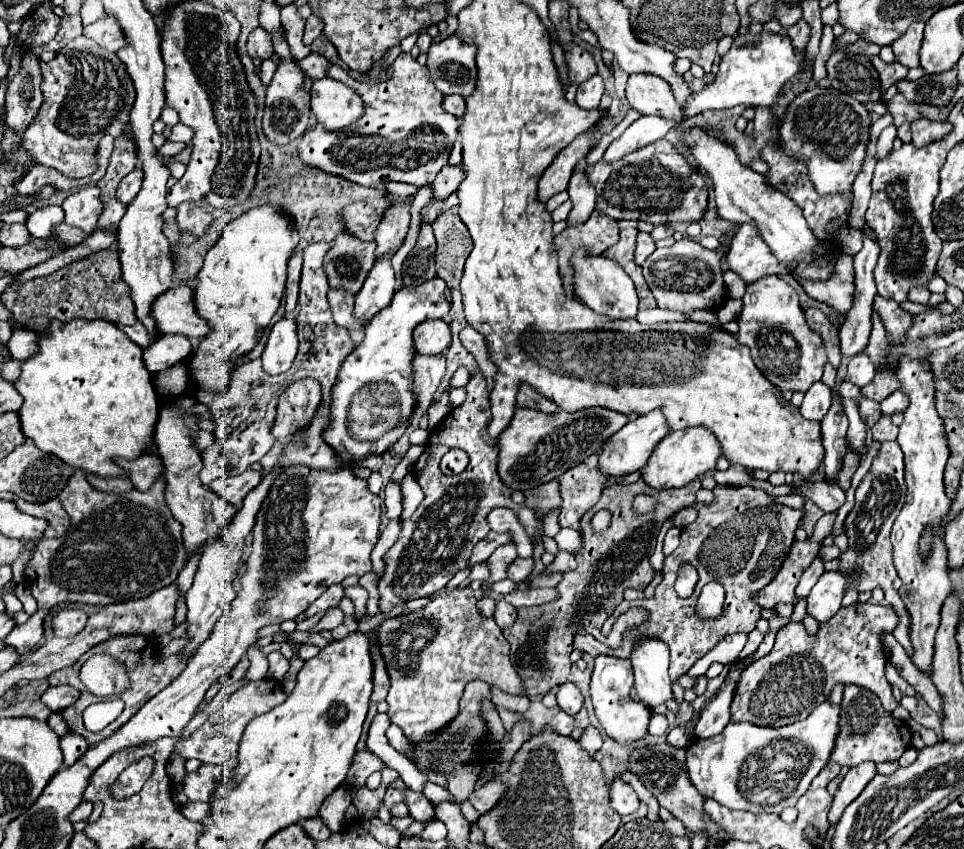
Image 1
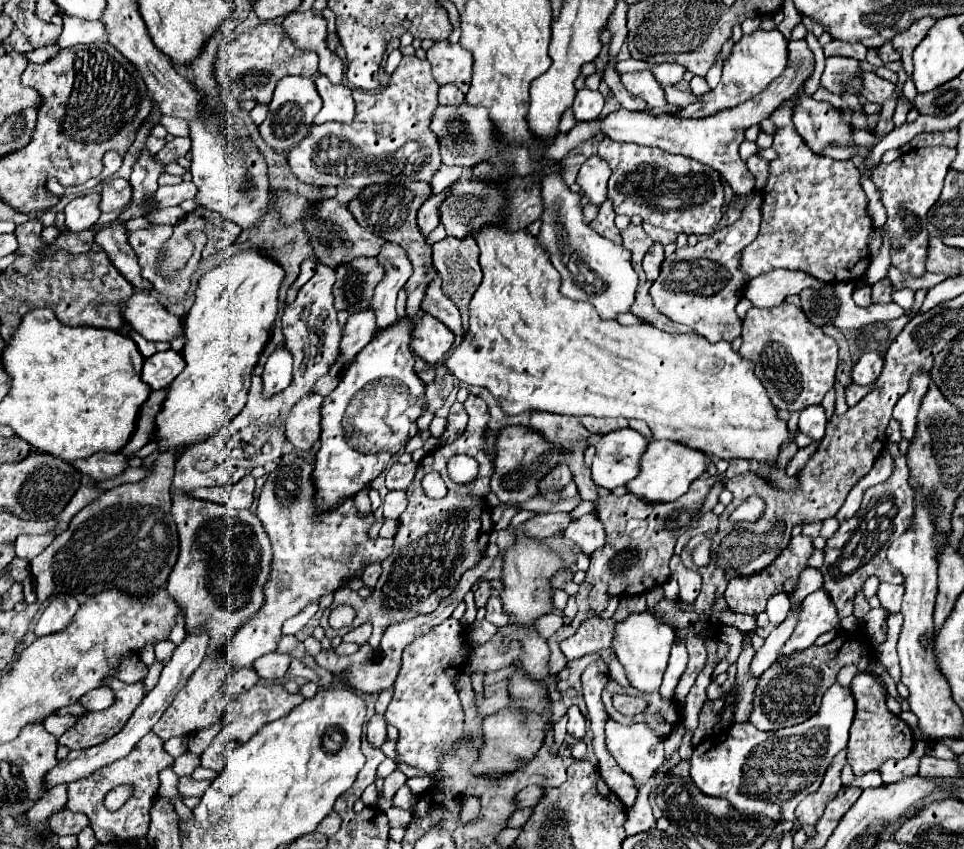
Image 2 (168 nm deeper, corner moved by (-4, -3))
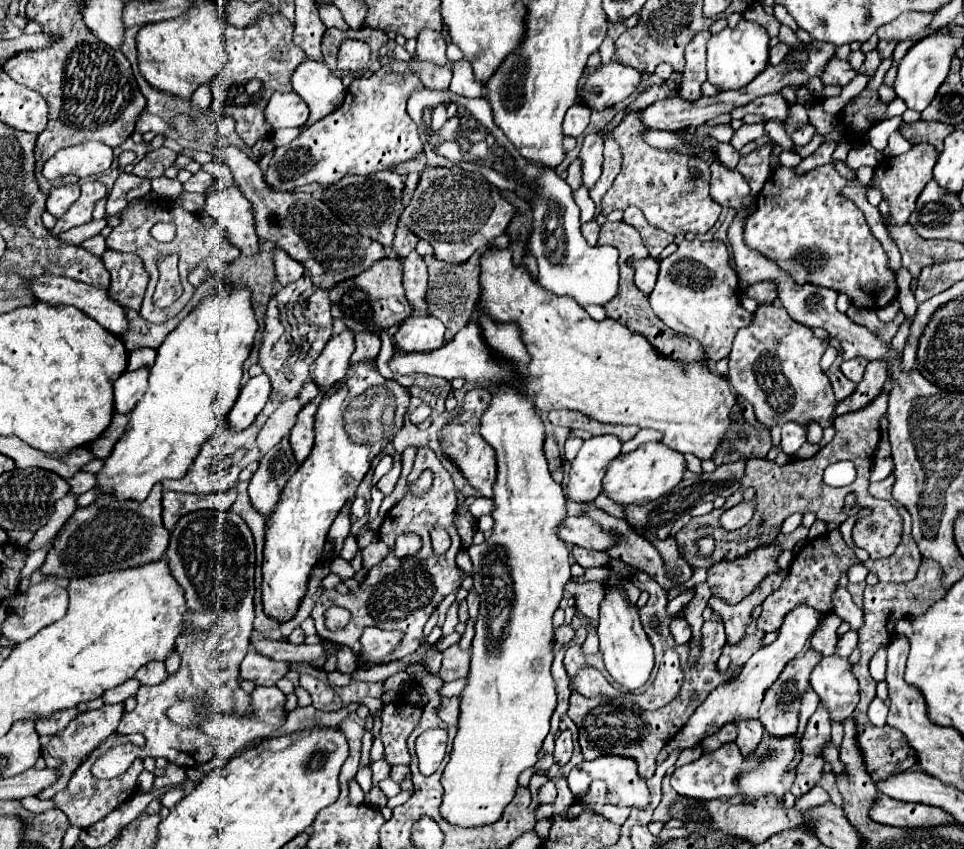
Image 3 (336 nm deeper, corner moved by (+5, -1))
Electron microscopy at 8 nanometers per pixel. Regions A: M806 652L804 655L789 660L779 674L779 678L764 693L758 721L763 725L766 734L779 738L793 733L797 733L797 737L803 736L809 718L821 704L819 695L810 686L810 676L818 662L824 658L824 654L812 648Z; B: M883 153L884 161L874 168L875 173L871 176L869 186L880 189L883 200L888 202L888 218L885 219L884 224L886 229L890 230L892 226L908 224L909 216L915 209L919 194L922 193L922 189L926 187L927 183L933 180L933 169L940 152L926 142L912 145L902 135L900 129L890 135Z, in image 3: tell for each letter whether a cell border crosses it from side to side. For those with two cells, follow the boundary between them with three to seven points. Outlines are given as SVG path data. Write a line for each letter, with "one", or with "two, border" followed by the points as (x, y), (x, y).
A: two, border (809, 684), (800, 697), (796, 732)
B: two, border (913, 146), (901, 154), (885, 158)

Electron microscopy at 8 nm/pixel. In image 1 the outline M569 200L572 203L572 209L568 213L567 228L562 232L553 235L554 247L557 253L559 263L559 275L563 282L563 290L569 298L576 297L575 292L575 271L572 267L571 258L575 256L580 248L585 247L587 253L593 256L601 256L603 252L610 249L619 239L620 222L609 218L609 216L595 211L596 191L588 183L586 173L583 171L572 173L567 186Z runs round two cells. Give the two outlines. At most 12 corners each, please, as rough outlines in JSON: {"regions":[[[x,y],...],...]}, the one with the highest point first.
{"regions":[[[583,171],[567,190],[572,209],[565,222],[578,226],[595,211],[597,194]],[[593,211],[553,235],[563,290],[576,297],[571,258],[601,256],[619,239],[620,222]]]}

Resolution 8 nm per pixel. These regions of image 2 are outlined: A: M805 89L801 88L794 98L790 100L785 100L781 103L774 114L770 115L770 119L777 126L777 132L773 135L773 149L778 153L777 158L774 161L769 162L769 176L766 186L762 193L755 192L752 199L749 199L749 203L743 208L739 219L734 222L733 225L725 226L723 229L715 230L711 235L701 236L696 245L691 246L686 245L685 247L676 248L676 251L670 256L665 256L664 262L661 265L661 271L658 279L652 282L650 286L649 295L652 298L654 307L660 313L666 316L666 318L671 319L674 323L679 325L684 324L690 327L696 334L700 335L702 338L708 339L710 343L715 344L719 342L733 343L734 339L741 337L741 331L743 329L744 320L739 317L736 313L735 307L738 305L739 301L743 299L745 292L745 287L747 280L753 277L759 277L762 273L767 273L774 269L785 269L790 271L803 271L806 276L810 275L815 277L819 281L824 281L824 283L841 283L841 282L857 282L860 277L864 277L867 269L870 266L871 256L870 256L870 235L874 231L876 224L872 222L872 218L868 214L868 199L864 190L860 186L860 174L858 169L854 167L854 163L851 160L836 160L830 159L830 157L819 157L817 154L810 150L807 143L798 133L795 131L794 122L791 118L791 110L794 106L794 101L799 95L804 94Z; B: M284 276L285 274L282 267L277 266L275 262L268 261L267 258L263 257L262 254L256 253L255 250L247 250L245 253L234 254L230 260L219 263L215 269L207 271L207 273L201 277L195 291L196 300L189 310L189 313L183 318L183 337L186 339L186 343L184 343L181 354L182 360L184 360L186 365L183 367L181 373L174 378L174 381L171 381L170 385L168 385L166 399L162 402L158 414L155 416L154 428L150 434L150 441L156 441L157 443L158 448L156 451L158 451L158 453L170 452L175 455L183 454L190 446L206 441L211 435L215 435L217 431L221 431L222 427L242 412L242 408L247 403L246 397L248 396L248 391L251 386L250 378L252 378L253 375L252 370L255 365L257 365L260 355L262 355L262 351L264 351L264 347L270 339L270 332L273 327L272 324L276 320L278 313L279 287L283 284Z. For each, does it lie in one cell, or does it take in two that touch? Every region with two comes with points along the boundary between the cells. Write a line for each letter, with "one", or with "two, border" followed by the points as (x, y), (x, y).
A: two, border (761, 193), (760, 226), (754, 238), (741, 251), (739, 260), (740, 269), (747, 279)
B: one

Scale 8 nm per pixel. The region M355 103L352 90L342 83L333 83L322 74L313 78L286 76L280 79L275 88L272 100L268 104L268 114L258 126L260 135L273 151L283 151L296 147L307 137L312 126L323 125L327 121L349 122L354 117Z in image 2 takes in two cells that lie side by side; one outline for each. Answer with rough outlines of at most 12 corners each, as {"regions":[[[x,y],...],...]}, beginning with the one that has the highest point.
{"regions":[[[322,74],[313,81],[322,102],[313,126],[352,120],[352,90]],[[313,78],[280,79],[258,126],[277,153],[310,133],[321,97]]]}

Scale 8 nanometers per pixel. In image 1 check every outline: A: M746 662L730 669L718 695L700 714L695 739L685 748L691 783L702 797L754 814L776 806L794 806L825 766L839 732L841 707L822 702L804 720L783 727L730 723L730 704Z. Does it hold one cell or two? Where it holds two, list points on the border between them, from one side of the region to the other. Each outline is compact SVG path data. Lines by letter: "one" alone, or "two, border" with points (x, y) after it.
A: two, border (729, 722), (721, 732), (711, 737), (695, 739)

